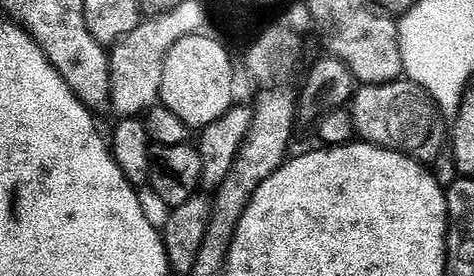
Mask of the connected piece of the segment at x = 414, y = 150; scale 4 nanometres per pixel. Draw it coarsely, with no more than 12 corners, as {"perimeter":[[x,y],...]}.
{"perimeter":[[415,82],[355,91],[362,141],[434,163],[449,142]]}

